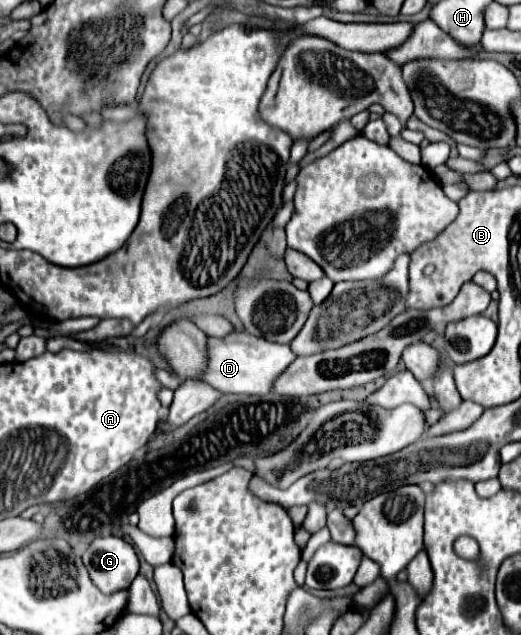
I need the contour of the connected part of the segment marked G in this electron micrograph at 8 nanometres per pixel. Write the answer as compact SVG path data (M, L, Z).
M119 536L95 538L83 554L83 564L103 594L127 590L139 572L133 546Z

